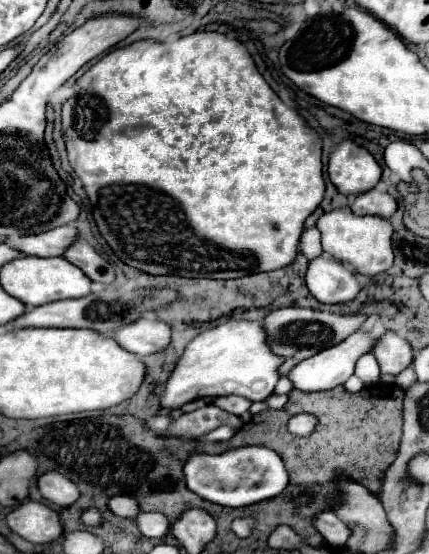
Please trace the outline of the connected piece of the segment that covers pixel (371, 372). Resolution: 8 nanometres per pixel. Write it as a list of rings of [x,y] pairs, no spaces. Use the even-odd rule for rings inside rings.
[[[371,352],[363,354],[363,356],[357,360],[355,374],[357,374],[367,386],[379,382],[379,364],[377,364],[377,360],[375,360],[375,356],[373,356]]]

